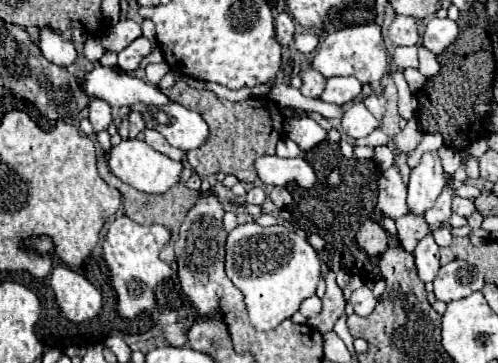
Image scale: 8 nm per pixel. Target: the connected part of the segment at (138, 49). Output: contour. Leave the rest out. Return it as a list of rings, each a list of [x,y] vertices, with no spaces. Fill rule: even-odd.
[[[138,37],[136,41],[132,41],[126,49],[122,49],[118,53],[118,67],[124,71],[134,71],[138,69],[140,61],[156,47],[154,41],[148,41],[146,37]]]

